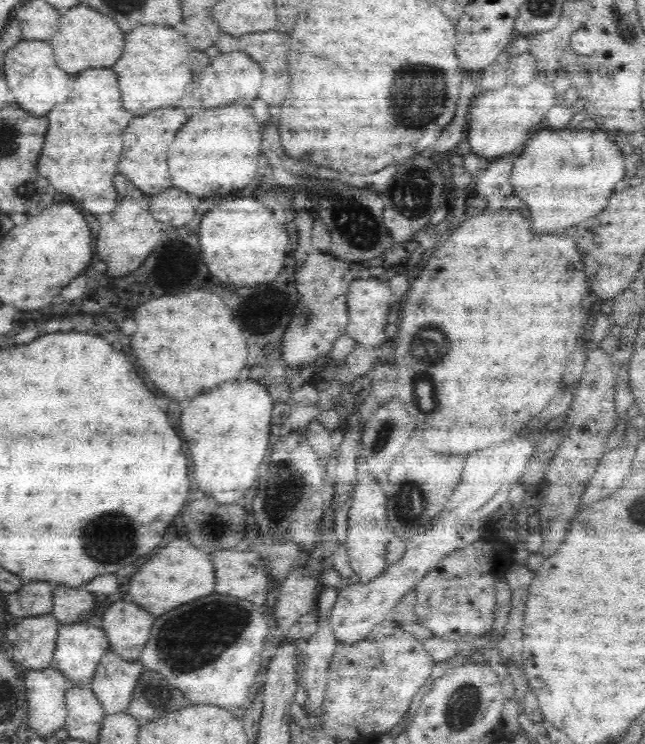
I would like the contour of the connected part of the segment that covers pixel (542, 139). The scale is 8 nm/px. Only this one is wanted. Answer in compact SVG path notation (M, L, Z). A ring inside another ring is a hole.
M566 129L542 130L525 144L510 174L514 194L530 210L534 234L576 226L606 208L609 198L625 180L626 164L617 142L605 131Z

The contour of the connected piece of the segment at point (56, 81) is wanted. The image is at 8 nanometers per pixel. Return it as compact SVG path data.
M23 39L11 48L4 58L4 70L8 86L16 98L16 104L24 108L30 114L48 114L56 104L66 102L72 94L72 78L64 70L56 66L57 62L53 56L53 50L50 48L50 40L30 40Z

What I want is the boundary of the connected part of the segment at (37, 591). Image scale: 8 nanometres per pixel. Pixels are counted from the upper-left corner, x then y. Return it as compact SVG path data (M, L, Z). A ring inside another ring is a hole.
M30 582L8 596L8 610L14 616L38 616L52 612L50 582Z

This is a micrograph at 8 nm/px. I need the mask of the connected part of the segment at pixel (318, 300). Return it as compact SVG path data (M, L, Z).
M302 202L293 204L296 212L296 227L299 240L294 252L296 260L295 284L298 287L300 304L294 310L294 318L290 322L290 328L282 340L284 350L284 362L288 366L298 366L288 372L301 369L306 363L315 363L320 359L328 359L329 352L339 336L345 334L349 321L347 309L347 294L353 280L362 278L366 269L360 265L360 261L348 262L330 256L323 256L312 246L312 225L316 217Z

